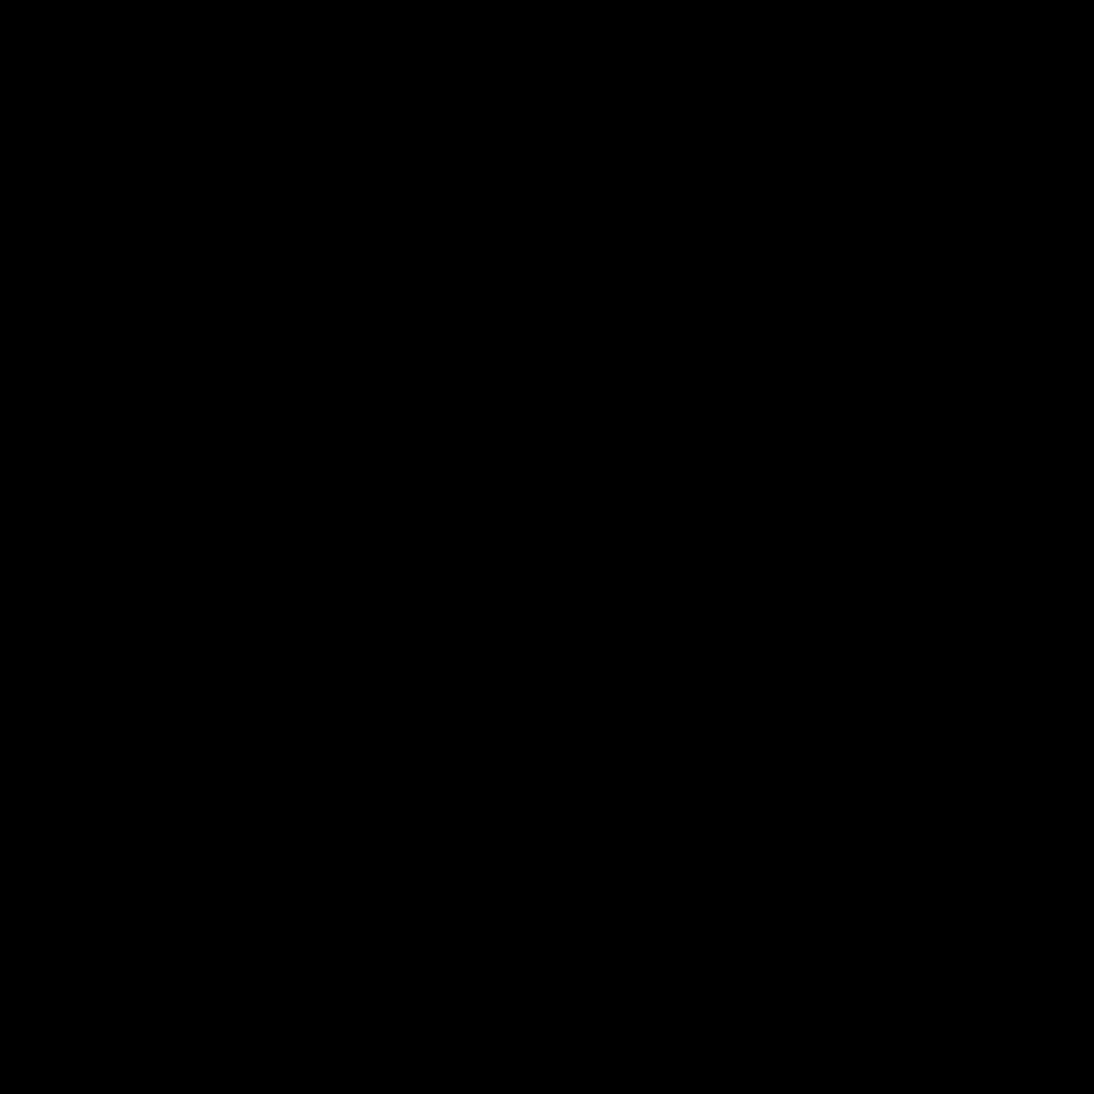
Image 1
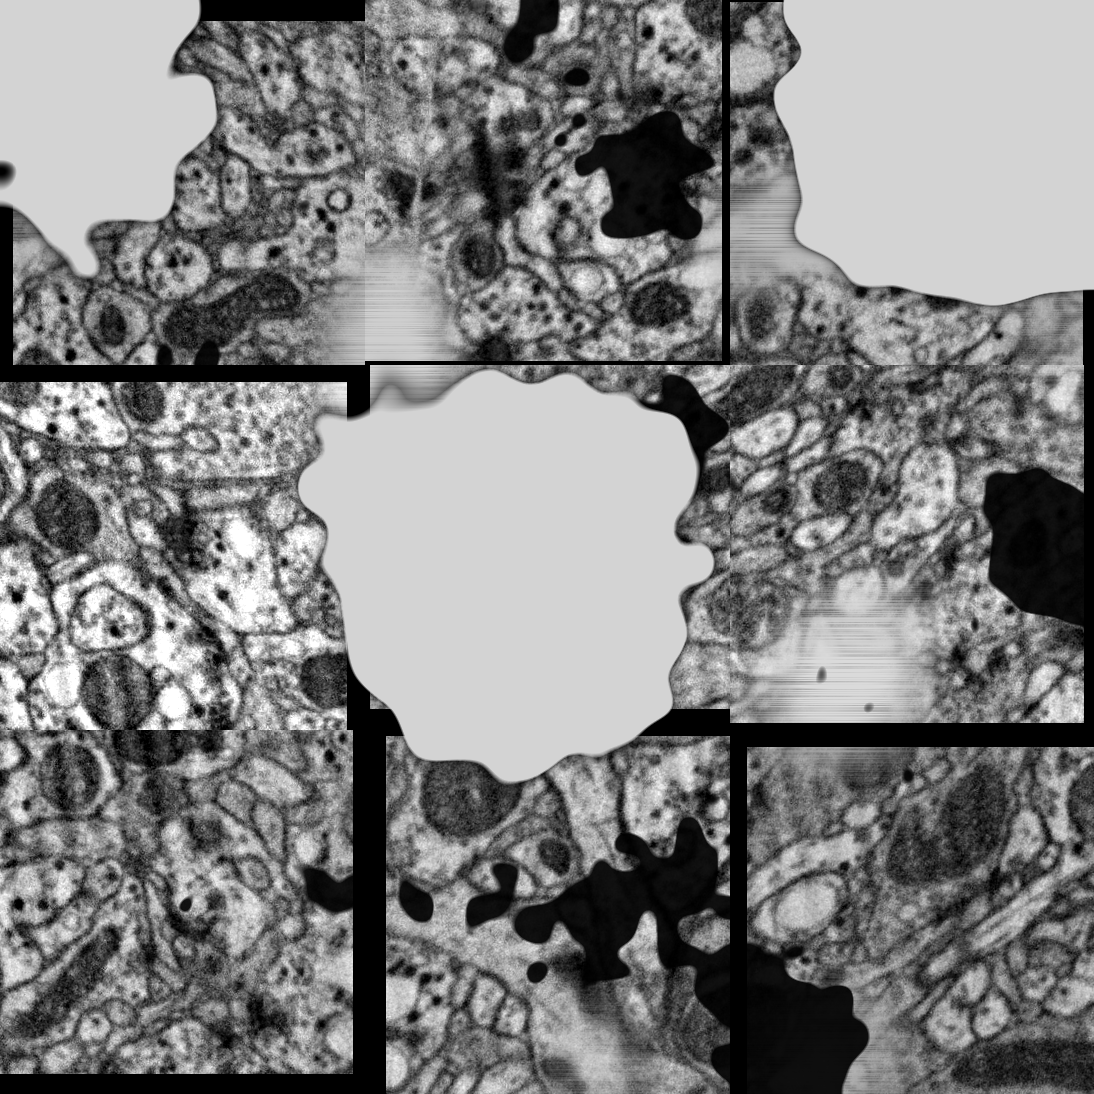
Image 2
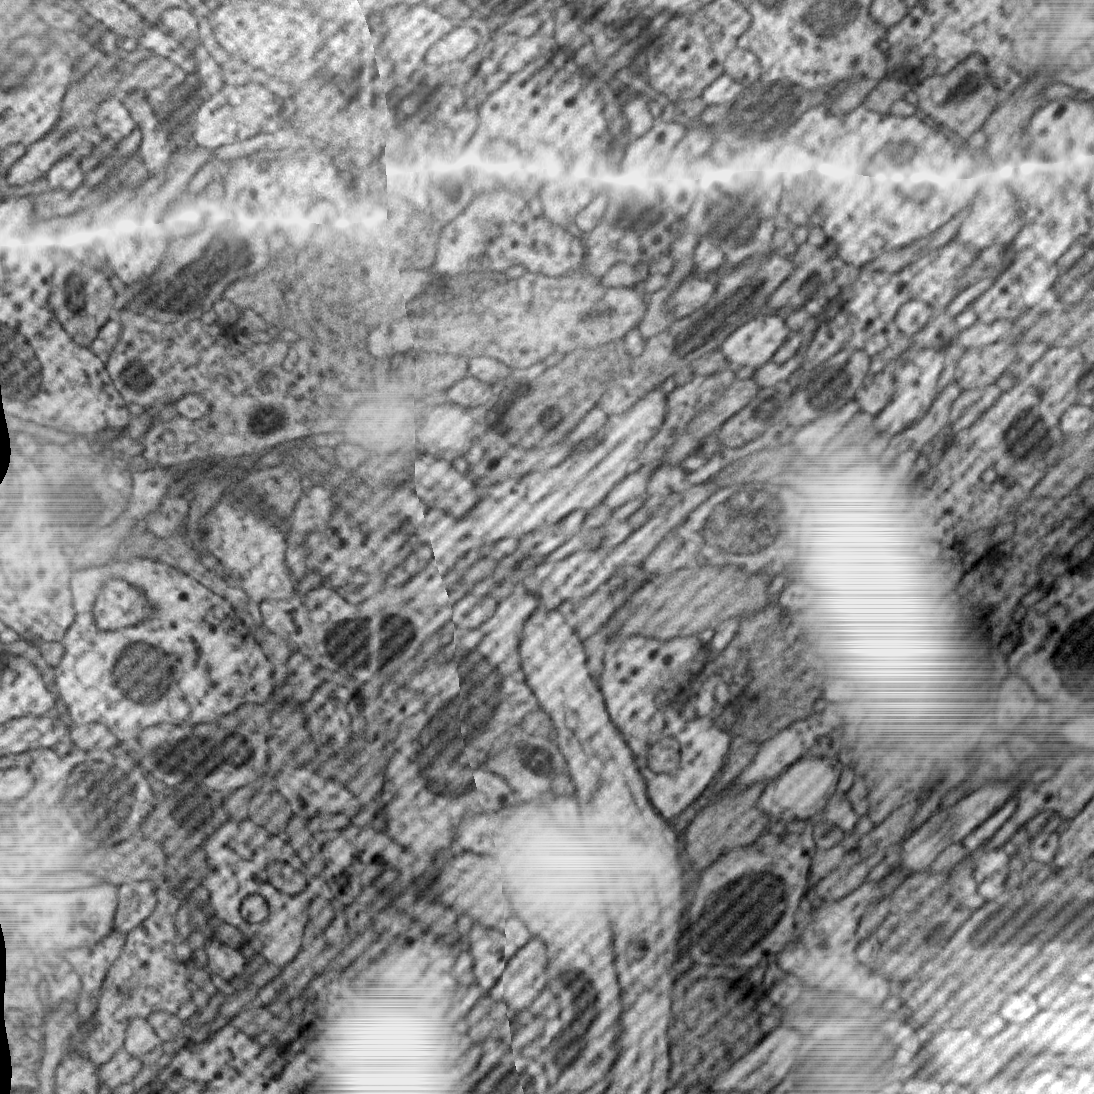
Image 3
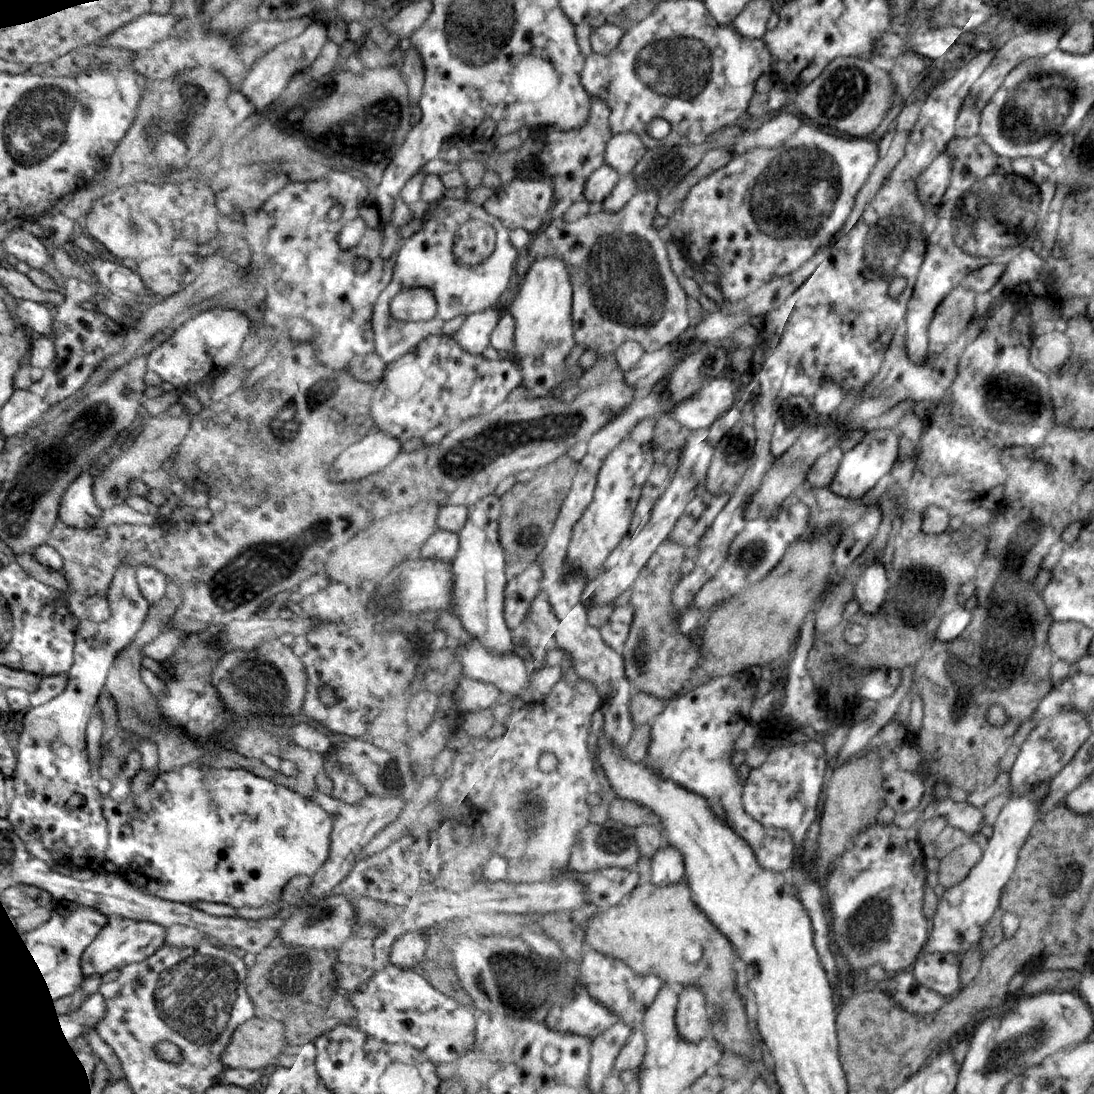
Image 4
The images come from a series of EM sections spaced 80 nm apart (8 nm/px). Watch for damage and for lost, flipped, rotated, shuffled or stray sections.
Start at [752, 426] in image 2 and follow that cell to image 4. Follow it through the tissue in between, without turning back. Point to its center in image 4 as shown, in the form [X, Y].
[700, 412]

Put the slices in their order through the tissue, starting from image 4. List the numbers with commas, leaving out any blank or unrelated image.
4, 3, 2

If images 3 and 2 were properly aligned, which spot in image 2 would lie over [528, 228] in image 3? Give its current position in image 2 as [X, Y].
[553, 307]

